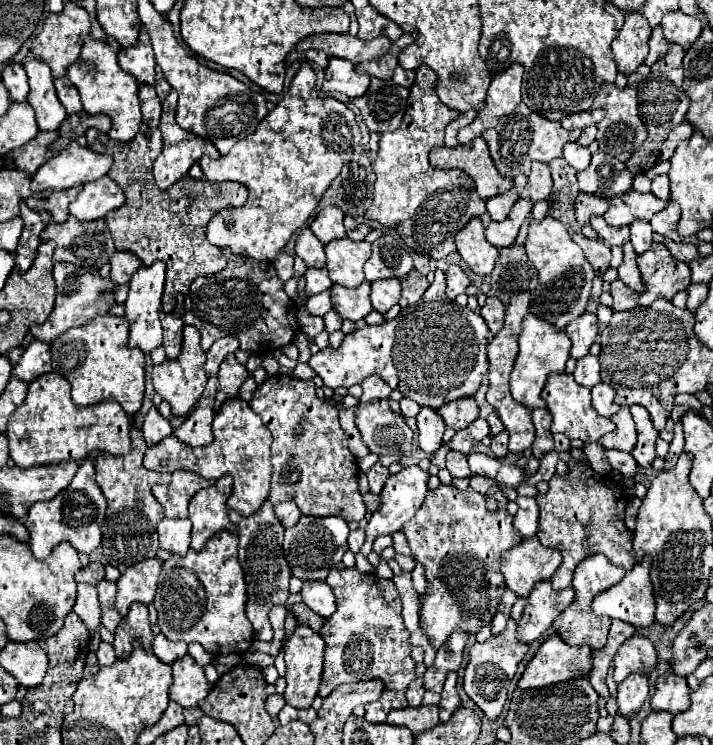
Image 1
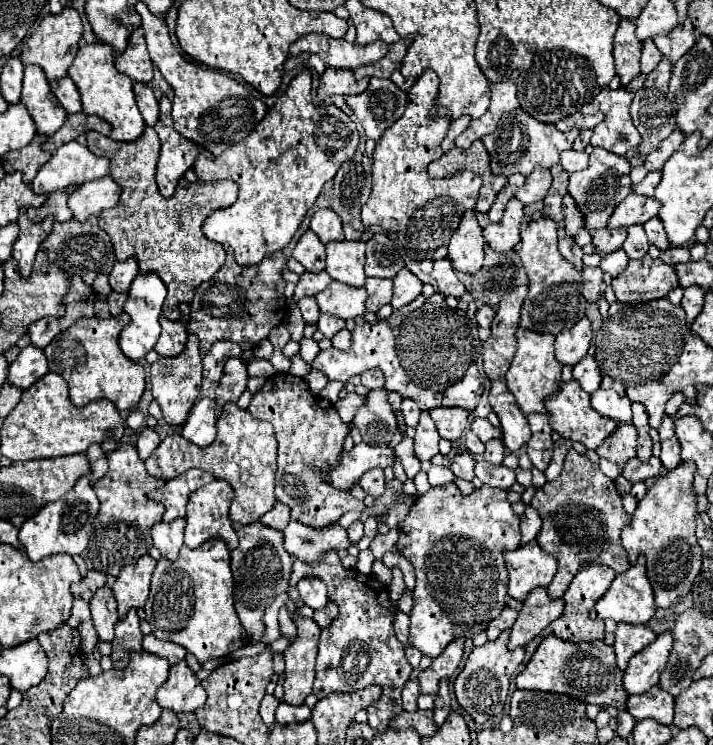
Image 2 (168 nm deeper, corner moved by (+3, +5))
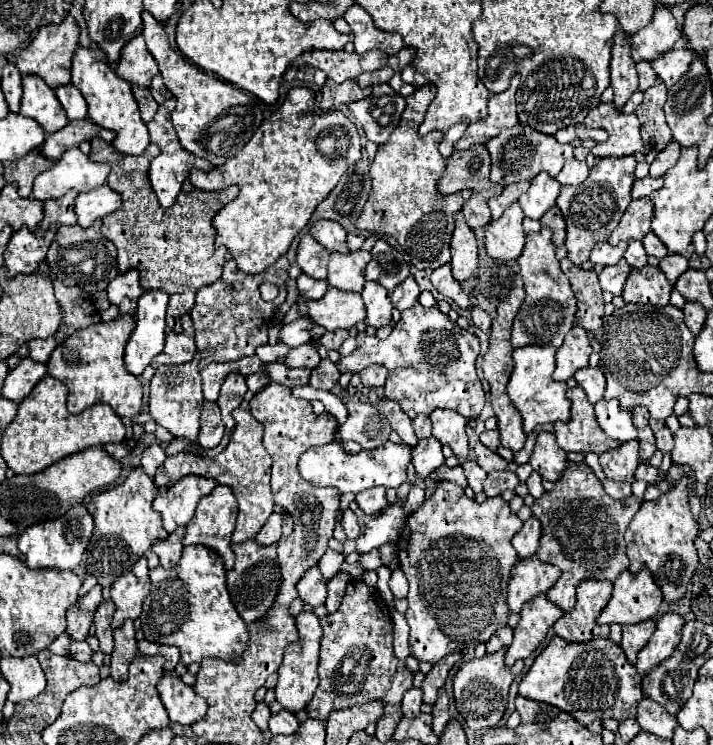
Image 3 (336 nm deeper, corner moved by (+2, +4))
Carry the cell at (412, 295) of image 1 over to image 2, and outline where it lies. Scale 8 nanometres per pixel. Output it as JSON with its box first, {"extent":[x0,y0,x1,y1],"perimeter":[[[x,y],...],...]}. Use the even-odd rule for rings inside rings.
{"extent":[391,267,423,309],"perimeter":[[[403,267],[397,273],[397,277],[393,279],[393,299],[391,299],[391,305],[395,309],[409,305],[417,295],[421,295],[421,289],[423,289],[423,283],[409,269]]]}

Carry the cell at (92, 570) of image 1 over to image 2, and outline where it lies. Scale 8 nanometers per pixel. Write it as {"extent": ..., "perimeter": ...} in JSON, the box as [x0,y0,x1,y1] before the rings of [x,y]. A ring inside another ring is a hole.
{"extent":[71,571,105,601],"perimeter":[[[89,571],[85,579],[81,579],[81,583],[71,587],[73,597],[81,597],[83,601],[91,601],[93,593],[105,585],[105,575],[101,575],[99,571]]]}

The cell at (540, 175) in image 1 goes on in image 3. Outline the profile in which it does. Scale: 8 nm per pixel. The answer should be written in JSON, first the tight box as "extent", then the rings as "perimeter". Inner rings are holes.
{"extent":[518,172,560,220],"perimeter":[[[540,172],[532,180],[528,192],[524,192],[518,202],[528,218],[538,220],[550,206],[554,206],[558,192],[560,192],[560,184],[546,172]]]}

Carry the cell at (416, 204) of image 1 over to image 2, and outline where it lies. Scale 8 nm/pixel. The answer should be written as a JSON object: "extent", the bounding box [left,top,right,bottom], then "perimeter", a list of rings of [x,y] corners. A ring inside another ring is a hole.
{"extent":[361,71,481,261],"perimeter":[[[425,71],[417,83],[407,91],[409,101],[401,119],[397,119],[381,137],[373,153],[373,189],[369,201],[361,209],[365,227],[379,225],[393,231],[403,243],[407,255],[415,261],[447,257],[447,245],[457,229],[461,215],[473,209],[481,189],[481,177],[473,173],[457,173],[451,179],[431,179],[427,165],[443,155],[441,141],[449,127],[449,117],[441,111],[441,119],[431,121],[429,111],[437,99],[439,77]]]}

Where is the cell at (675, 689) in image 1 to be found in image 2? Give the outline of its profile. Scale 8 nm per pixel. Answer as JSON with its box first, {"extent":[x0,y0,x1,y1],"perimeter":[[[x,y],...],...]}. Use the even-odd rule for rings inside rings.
{"extent":[627,687,675,725],"perimeter":[[[651,687],[641,695],[631,695],[627,701],[627,711],[637,719],[655,719],[661,725],[673,723],[673,703],[675,699],[661,691],[659,687]]]}

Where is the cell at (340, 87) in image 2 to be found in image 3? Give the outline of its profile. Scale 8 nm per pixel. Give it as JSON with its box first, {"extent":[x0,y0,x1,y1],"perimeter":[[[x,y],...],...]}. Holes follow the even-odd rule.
{"extent":[320,80,370,112],"perimeter":[[[326,80],[324,88],[322,88],[322,102],[320,102],[320,110],[328,112],[334,106],[340,104],[348,104],[348,102],[356,102],[366,98],[370,92],[360,88],[354,80],[346,80],[346,84],[334,84],[334,80]]]}

